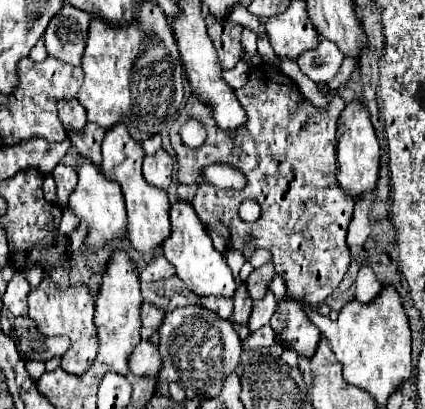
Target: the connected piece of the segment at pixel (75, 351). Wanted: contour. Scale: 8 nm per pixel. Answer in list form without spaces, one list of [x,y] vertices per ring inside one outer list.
[[[49,270],[43,272],[43,280],[37,288],[29,292],[29,316],[37,320],[37,328],[43,336],[69,336],[71,346],[61,358],[61,368],[69,374],[83,374],[97,354],[97,328],[95,328],[95,302],[85,284],[69,284],[61,288],[49,276]]]

